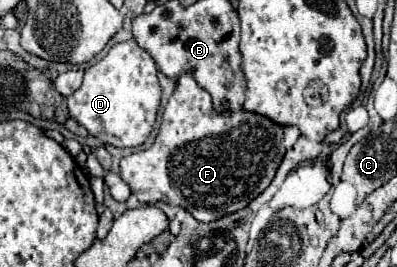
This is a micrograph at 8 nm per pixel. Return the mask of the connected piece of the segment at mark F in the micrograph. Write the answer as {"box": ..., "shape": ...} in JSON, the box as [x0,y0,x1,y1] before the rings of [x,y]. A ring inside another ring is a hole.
{"box":[121,74,285,222],"shape":[[[191,74],[177,80],[175,92],[163,112],[159,134],[149,150],[133,152],[121,160],[121,178],[143,204],[169,202],[189,210],[199,222],[213,222],[225,214],[245,208],[255,200],[273,180],[281,158],[285,154],[283,128],[261,114],[245,110],[231,114],[217,114],[211,106],[211,96],[197,86]]]}

